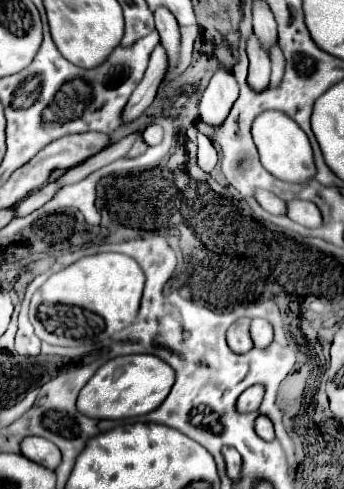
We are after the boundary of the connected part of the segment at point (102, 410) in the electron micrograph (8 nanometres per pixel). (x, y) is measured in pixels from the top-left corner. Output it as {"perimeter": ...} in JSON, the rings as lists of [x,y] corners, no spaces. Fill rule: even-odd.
{"perimeter":[[[125,355],[107,361],[81,389],[77,409],[95,419],[127,419],[155,411],[175,381],[173,369],[153,355]]]}

